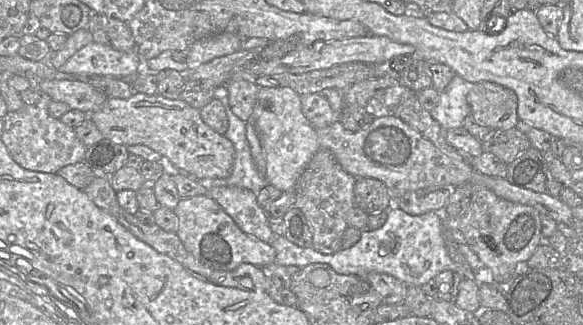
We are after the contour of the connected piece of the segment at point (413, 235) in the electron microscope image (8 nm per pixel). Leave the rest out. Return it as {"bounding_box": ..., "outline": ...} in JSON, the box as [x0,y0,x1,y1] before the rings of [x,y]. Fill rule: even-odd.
{"bounding_box":[272,205,456,287],"outline":[[[394,205],[387,210],[385,224],[376,230],[362,230],[360,240],[346,250],[324,255],[314,248],[302,248],[275,235],[272,246],[276,252],[275,262],[282,266],[305,267],[311,263],[330,265],[343,275],[366,276],[371,272],[394,276],[408,286],[421,287],[442,271],[456,272],[456,264],[450,258],[444,240],[445,219],[440,212],[410,215]]]}

